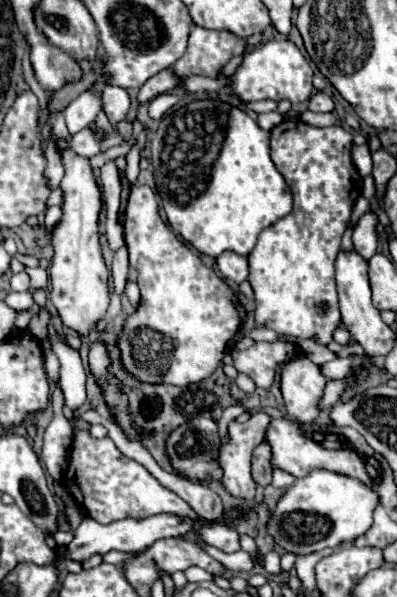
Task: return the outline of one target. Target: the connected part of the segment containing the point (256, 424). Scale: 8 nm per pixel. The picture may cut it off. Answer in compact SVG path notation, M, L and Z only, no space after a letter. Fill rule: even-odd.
M257 412L247 422L233 420L227 426L229 440L223 442L221 448L219 448L219 464L221 464L221 470L223 470L221 484L235 498L243 498L243 500L253 500L255 498L255 486L257 484L251 478L251 452L253 452L255 446L259 446L265 440L265 428L267 428L269 420L271 420L271 416L267 416L265 412Z

